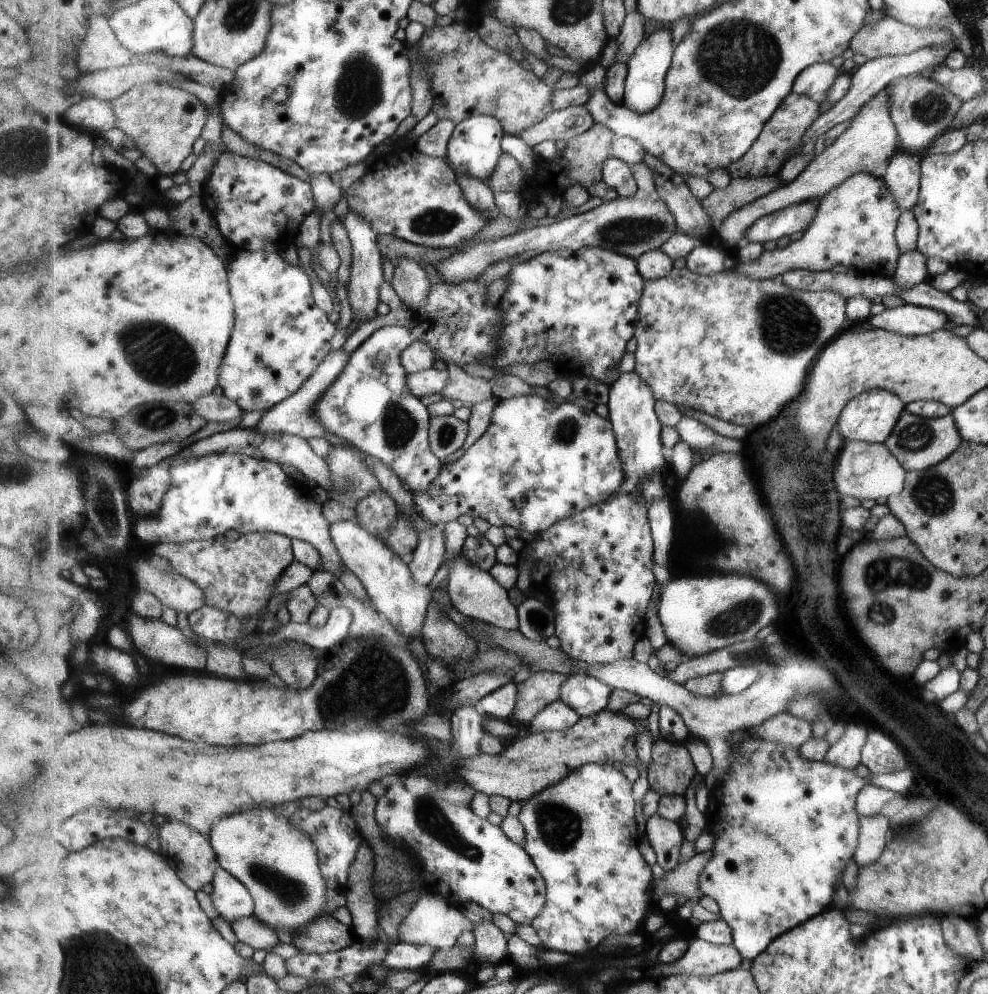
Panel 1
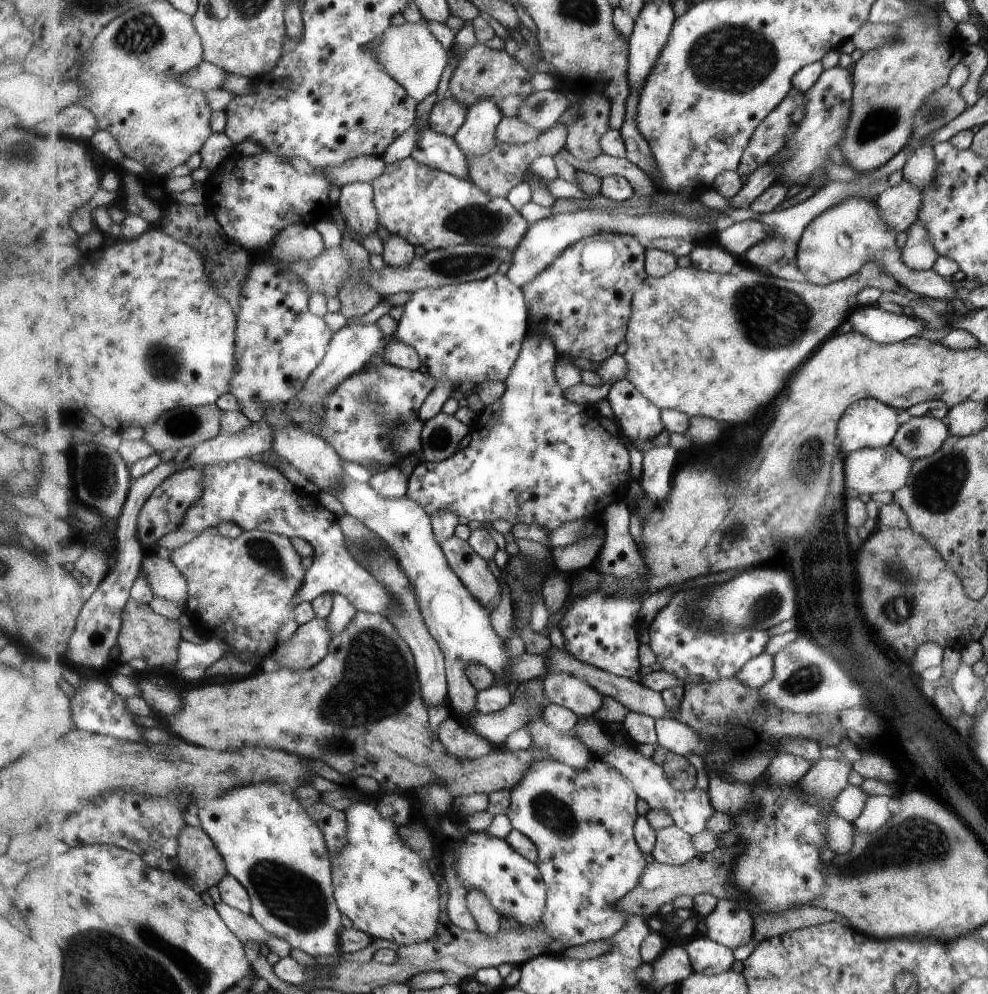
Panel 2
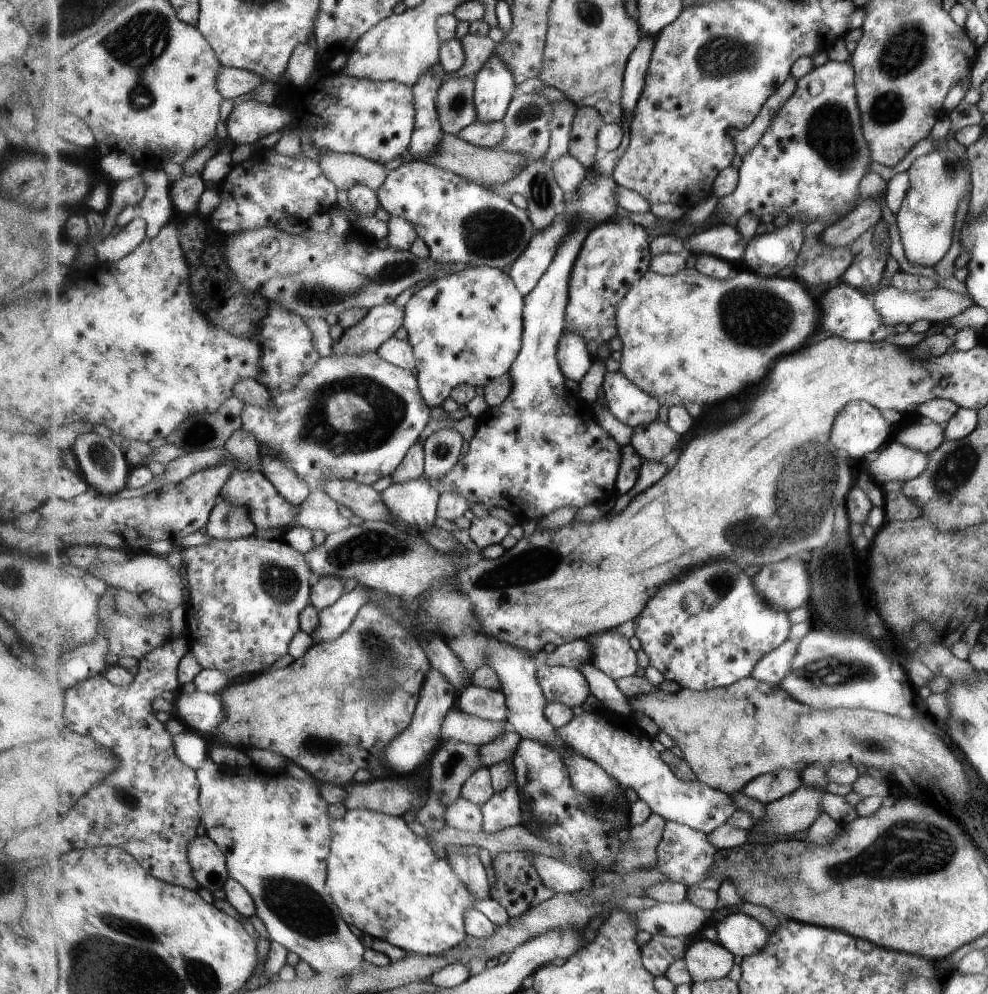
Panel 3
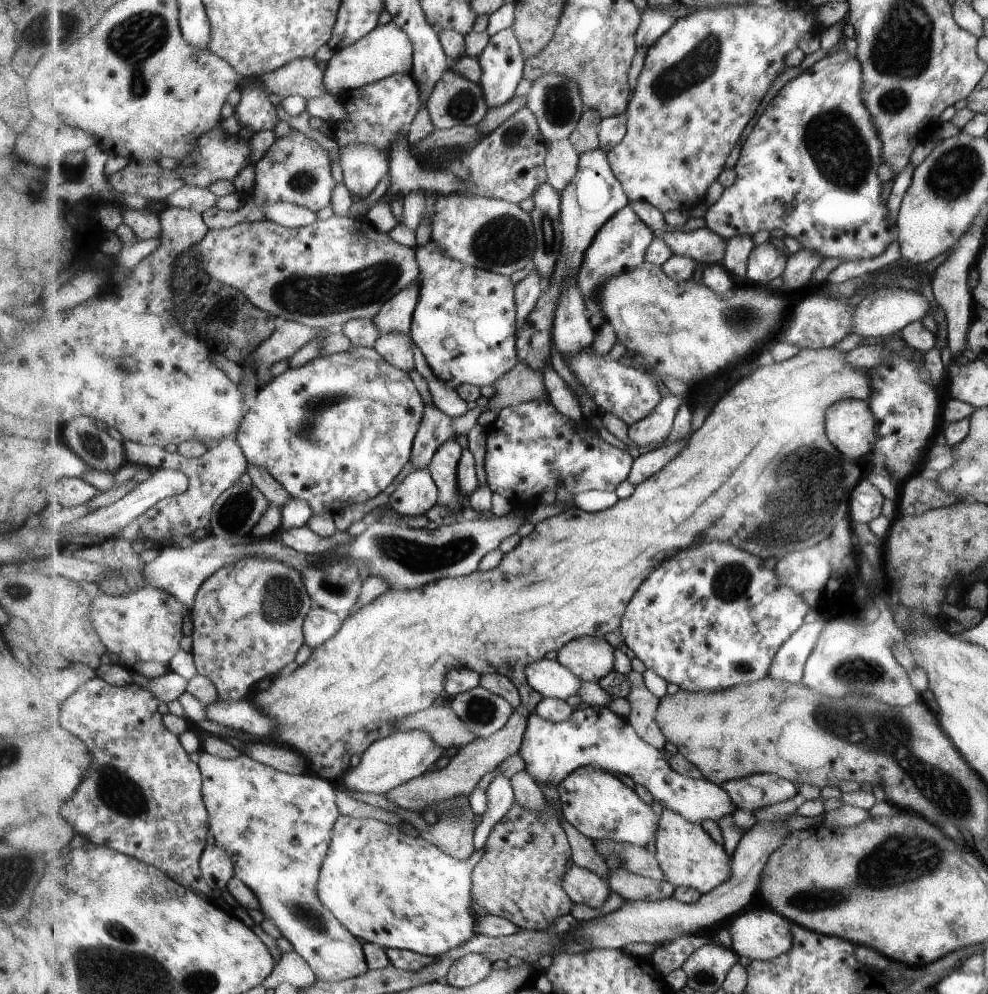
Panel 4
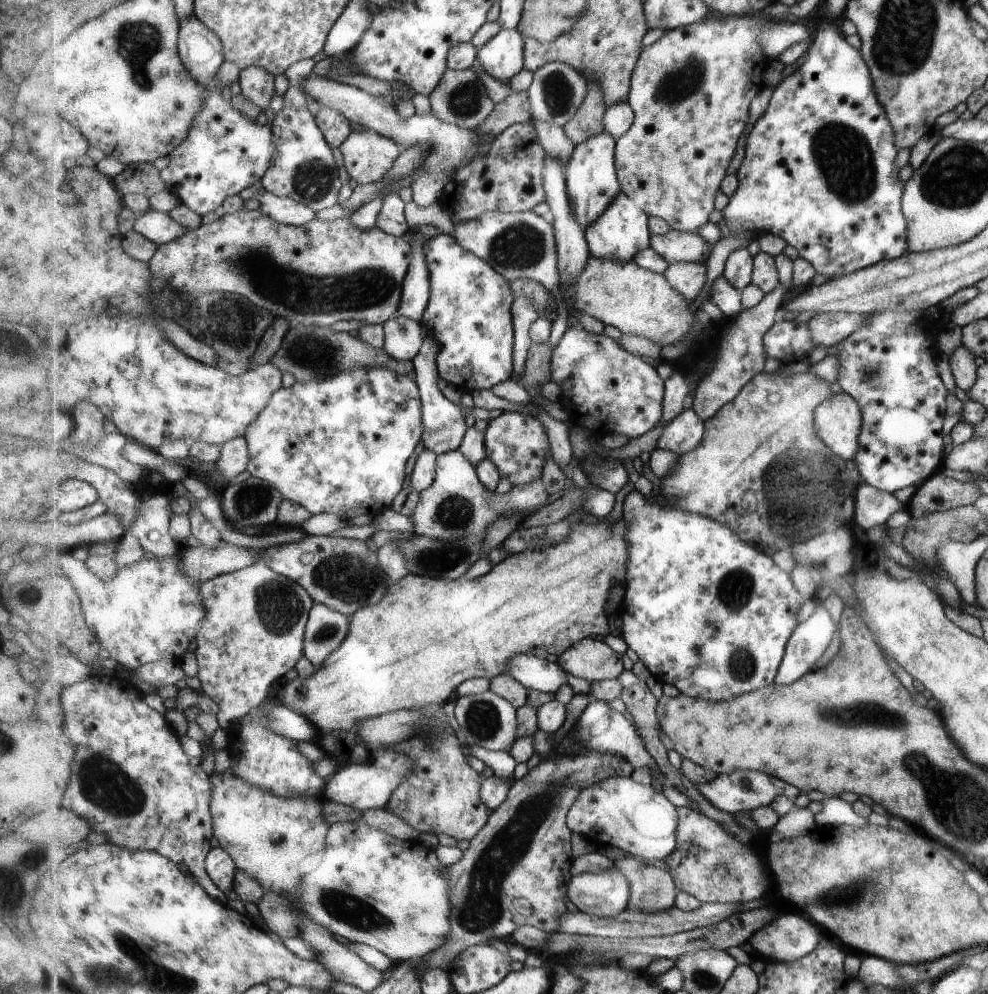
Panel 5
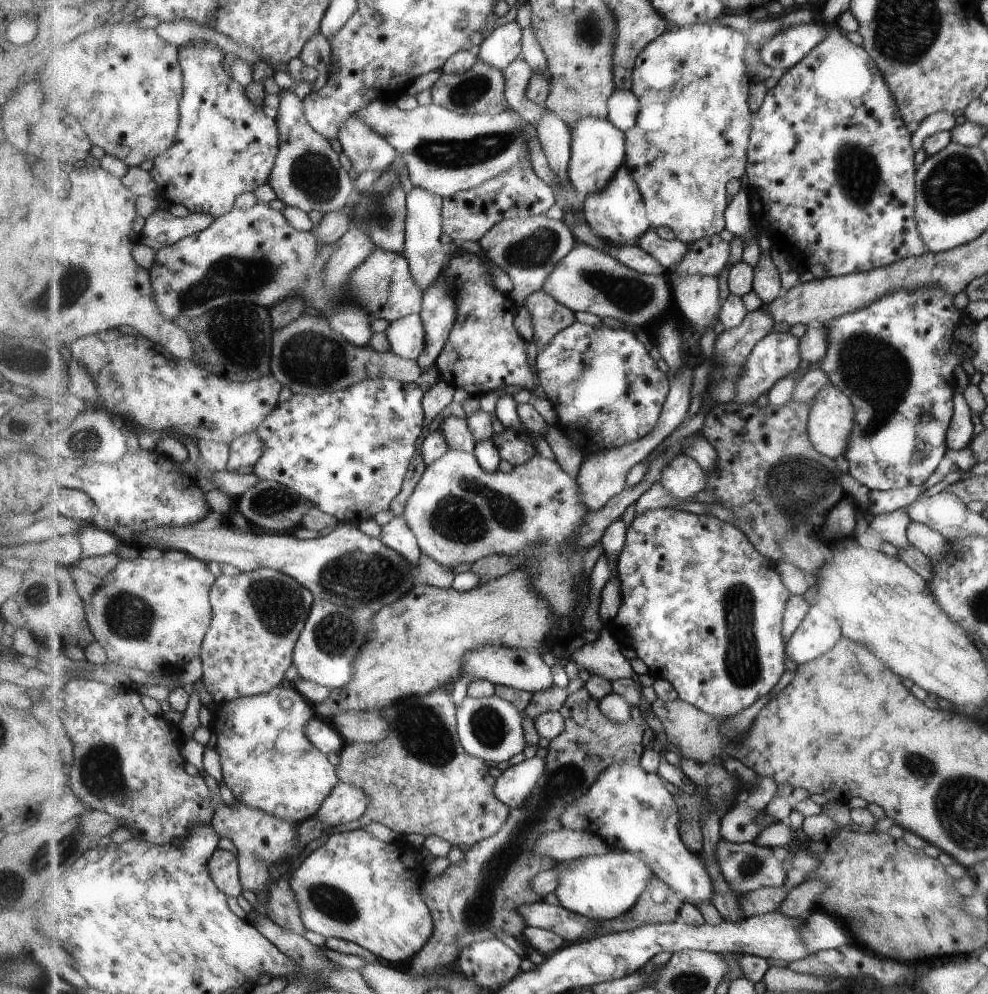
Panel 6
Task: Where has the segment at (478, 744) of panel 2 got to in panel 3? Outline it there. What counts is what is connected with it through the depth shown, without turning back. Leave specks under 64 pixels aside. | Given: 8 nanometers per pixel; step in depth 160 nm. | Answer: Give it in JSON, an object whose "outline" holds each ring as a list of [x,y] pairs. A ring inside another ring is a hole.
{"outline":[[[510,726],[496,741],[482,747],[454,740],[442,742],[434,757],[429,760],[427,779],[423,780],[420,774],[415,774],[401,778],[374,779],[368,783],[351,782],[343,788],[346,791],[343,803],[348,810],[365,809],[400,817],[407,811],[415,811],[418,812],[418,821],[427,827],[427,831],[441,832],[448,825],[446,812],[461,798],[467,780],[483,767],[511,760],[522,739],[521,734]]]}

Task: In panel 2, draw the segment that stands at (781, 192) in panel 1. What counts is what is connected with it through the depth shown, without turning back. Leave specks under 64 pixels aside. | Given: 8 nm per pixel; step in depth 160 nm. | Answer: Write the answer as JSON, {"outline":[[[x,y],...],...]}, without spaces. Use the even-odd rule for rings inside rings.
{"outline":[[[928,1],[912,2],[912,7],[916,16],[895,23],[896,32],[890,37],[889,45],[864,52],[850,65],[855,81],[853,108],[840,148],[857,174],[875,171],[906,146],[915,110],[930,92],[948,82],[948,74],[963,58],[953,36],[943,39],[939,35],[938,24],[934,24],[937,8]]]}

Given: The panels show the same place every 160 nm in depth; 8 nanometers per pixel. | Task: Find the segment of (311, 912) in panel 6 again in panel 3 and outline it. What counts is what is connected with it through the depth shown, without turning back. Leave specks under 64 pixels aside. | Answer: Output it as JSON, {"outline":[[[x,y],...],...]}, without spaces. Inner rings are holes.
{"outline":[[[516,782],[509,784],[501,792],[495,792],[491,796],[491,800],[487,800],[483,806],[480,806],[481,812],[483,812],[481,831],[498,833],[507,827],[521,824],[523,821],[521,804]],[[365,809],[348,810],[345,816],[332,822],[328,887],[345,922],[361,935],[371,935],[408,953],[424,957],[442,955],[469,936],[465,930],[466,912],[469,909],[480,910],[498,926],[510,923],[512,917],[498,900],[477,900],[450,862],[438,854],[427,839],[413,832],[403,817]]]}

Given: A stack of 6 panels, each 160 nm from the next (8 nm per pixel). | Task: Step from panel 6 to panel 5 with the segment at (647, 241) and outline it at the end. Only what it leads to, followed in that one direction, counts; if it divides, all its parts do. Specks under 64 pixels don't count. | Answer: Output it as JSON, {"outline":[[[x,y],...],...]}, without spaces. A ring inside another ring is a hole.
{"outline":[[[671,229],[664,235],[652,235],[652,246],[670,264],[681,262],[707,263],[714,245],[697,232]]]}

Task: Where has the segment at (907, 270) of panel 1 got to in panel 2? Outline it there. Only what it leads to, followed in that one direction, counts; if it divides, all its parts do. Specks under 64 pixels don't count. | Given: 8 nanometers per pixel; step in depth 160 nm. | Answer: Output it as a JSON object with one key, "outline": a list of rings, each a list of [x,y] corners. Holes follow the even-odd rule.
{"outline":[[[917,218],[906,228],[906,239],[900,249],[900,259],[909,270],[931,269],[939,255],[929,242],[928,232]]]}

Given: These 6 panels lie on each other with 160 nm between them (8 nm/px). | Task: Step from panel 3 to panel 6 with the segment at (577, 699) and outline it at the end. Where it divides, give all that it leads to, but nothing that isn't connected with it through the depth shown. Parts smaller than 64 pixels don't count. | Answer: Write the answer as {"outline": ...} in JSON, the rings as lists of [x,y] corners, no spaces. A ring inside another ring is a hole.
{"outline":[[[485,645],[466,654],[469,654],[469,656],[465,656],[465,662],[462,660],[465,672],[461,672],[460,678],[453,681],[449,688],[450,696],[457,706],[468,696],[468,688],[475,681],[489,681],[495,686],[503,685],[521,691],[528,691],[533,695],[537,692],[545,692],[556,684],[552,667],[547,666],[547,662],[541,658],[537,651],[529,651],[523,648],[515,649],[511,646]]]}

